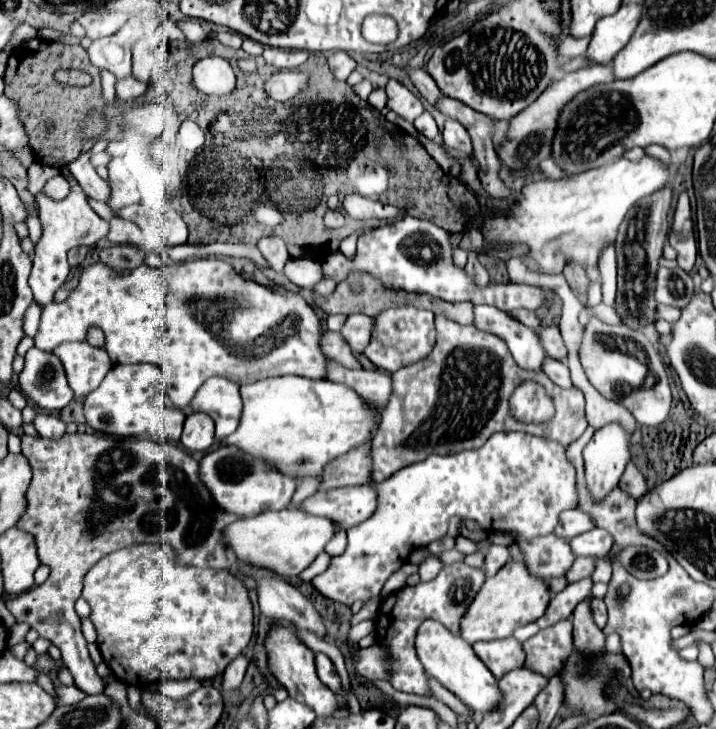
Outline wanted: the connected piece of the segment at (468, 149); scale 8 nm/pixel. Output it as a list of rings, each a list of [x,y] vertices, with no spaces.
[[[446,119],[442,135],[444,135],[444,143],[448,143],[450,149],[454,149],[454,151],[458,151],[462,155],[472,153],[472,143],[468,139],[468,131],[464,129],[464,125],[460,125],[460,121]]]

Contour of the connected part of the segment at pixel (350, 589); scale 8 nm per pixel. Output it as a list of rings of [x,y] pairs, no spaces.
[[[496,433],[482,445],[482,449],[462,451],[456,455],[430,455],[420,463],[396,471],[392,479],[374,487],[378,491],[378,509],[374,515],[348,529],[346,551],[340,557],[332,557],[330,567],[312,579],[312,585],[324,597],[344,605],[380,597],[386,579],[402,567],[402,561],[410,557],[412,549],[426,547],[428,543],[442,539],[452,517],[470,519],[482,529],[488,527],[490,531],[514,533],[518,541],[530,541],[534,537],[554,533],[560,513],[578,507],[576,469],[566,457],[566,447],[558,441],[528,433]]]

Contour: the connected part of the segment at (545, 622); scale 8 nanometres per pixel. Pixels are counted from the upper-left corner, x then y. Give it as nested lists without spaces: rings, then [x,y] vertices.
[[[582,579],[582,581],[570,583],[564,591],[556,593],[556,597],[548,605],[546,615],[536,621],[538,627],[544,629],[544,627],[550,627],[558,621],[564,621],[564,619],[572,617],[574,607],[590,595],[590,589],[592,589],[592,579]]]

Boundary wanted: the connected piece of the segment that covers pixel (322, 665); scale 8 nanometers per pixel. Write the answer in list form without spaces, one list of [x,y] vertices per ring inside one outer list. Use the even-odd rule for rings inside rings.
[[[316,653],[316,671],[318,671],[318,677],[320,681],[330,687],[334,693],[342,693],[342,683],[340,683],[340,677],[330,661],[328,655],[324,653]]]

